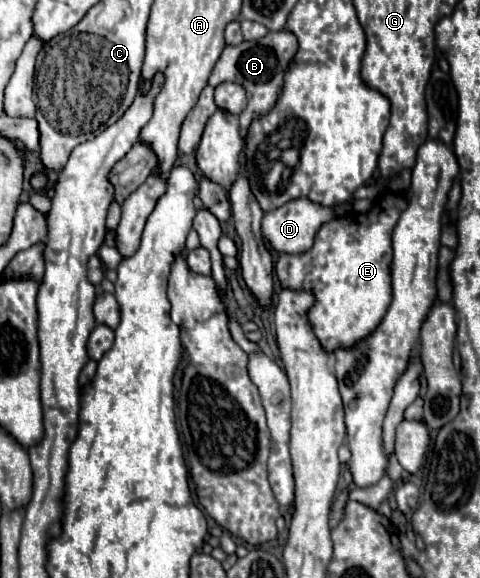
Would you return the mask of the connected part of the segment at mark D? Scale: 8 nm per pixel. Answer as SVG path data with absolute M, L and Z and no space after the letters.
M298 198L298 200L290 200L290 204L284 204L272 212L266 212L262 220L262 234L272 244L274 250L282 254L300 254L312 248L318 228L322 228L322 224L330 222L332 218L334 218L332 208L314 204L312 200L306 200L306 198Z

